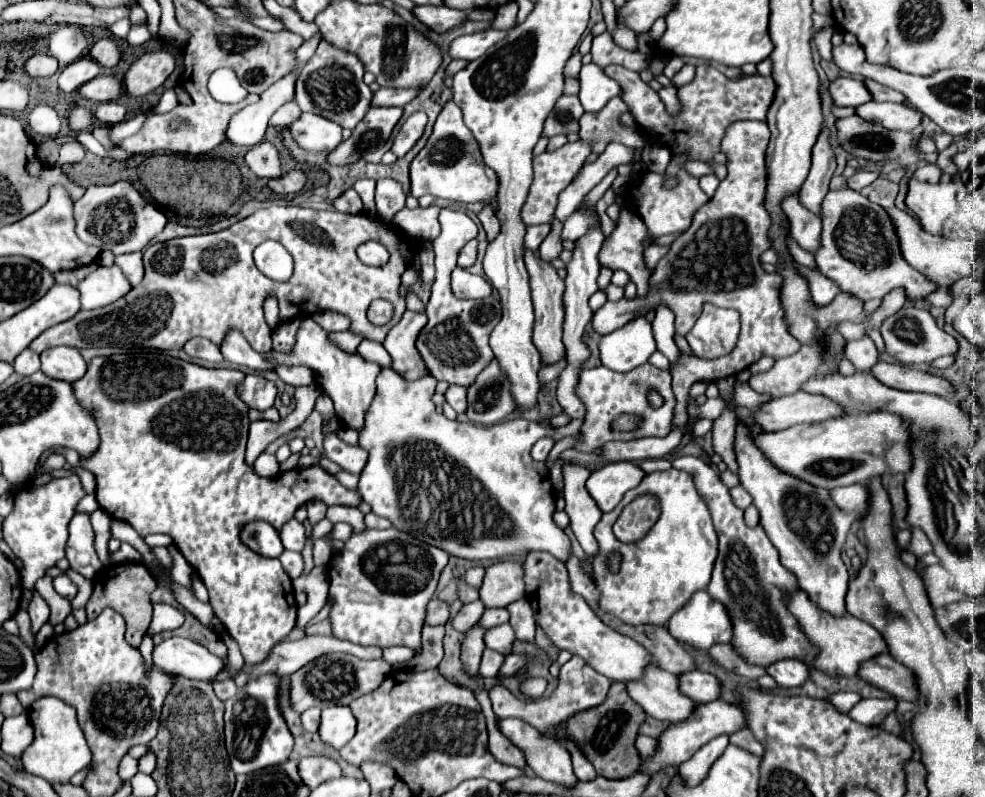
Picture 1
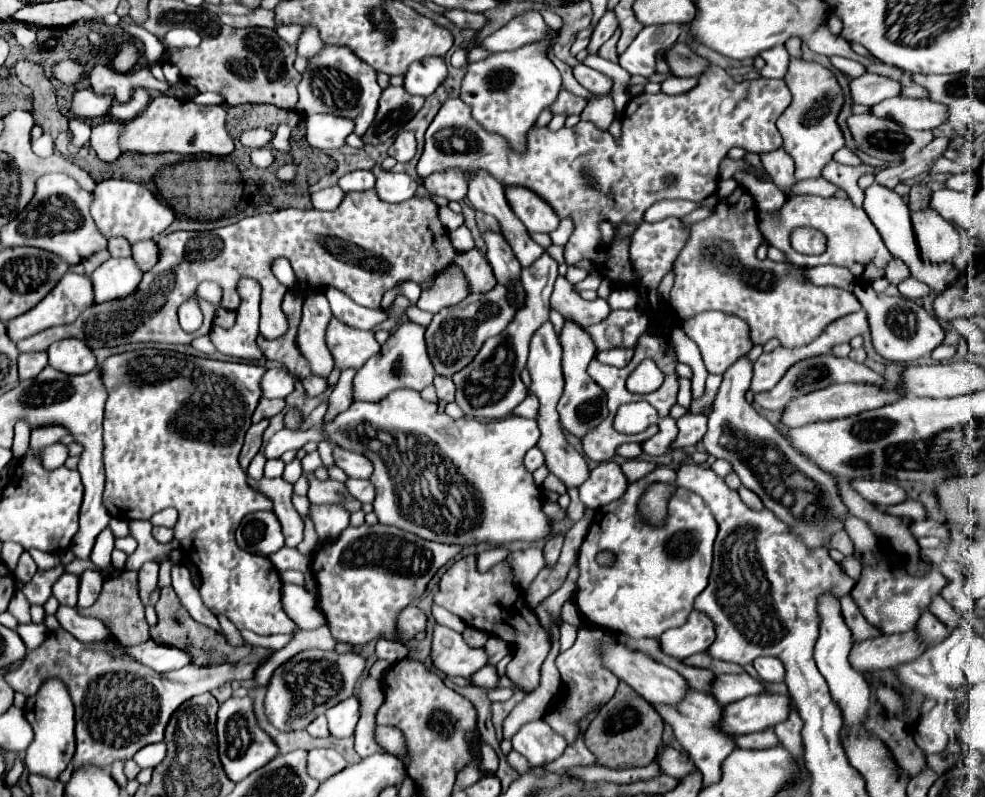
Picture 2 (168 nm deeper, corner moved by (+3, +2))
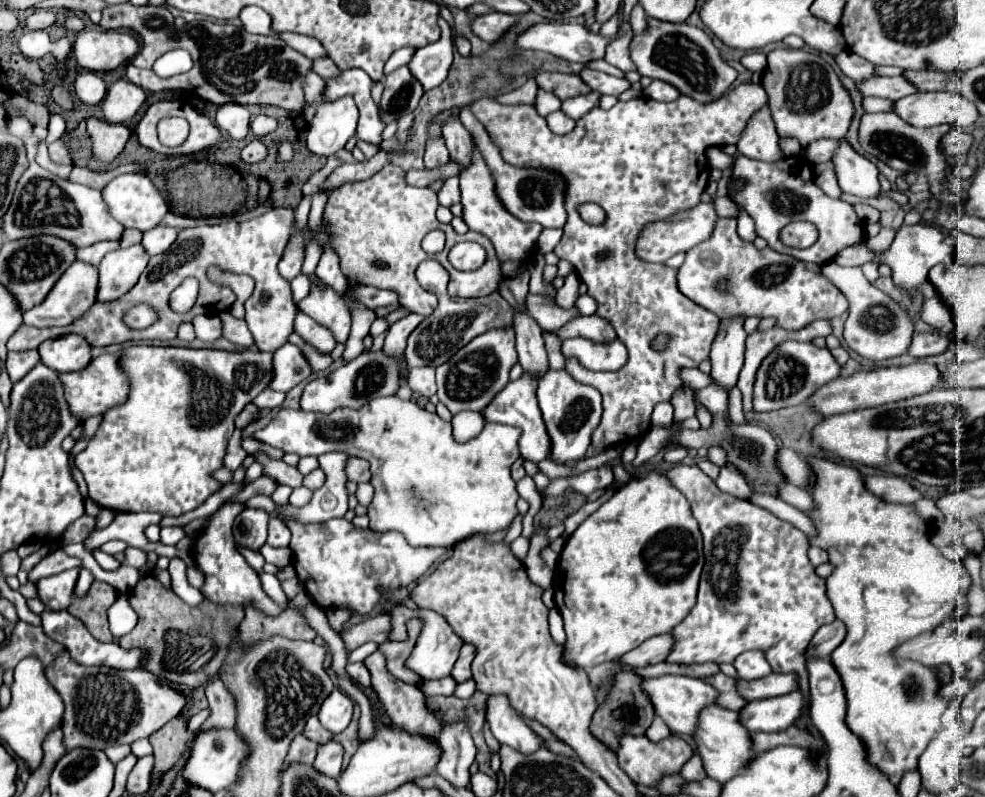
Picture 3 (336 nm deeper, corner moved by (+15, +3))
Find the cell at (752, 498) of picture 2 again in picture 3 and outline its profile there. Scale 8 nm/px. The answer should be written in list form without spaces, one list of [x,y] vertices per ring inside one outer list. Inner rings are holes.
[[[723,467],[719,477],[717,477],[717,487],[725,493],[731,493],[735,497],[741,497],[741,499],[749,499],[751,497],[751,487],[747,485],[747,481],[737,473],[737,471],[731,471],[729,467]]]

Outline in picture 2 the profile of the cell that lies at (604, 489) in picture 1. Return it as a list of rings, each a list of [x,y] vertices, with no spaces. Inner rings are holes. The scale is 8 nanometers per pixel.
[[[607,460],[597,464],[591,470],[589,480],[579,486],[579,498],[585,506],[599,510],[601,506],[607,506],[609,502],[615,502],[617,498],[621,498],[627,486],[629,486],[629,480],[623,474],[621,466],[615,460]]]

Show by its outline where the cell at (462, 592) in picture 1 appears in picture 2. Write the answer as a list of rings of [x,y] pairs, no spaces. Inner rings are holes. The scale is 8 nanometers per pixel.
[[[475,556],[457,560],[439,580],[435,604],[457,614],[467,626],[485,630],[487,634],[507,640],[515,648],[515,656],[507,666],[507,676],[517,688],[523,688],[525,692],[531,692],[539,686],[539,670],[551,646],[533,610],[527,608],[525,600],[521,598],[521,592],[513,586],[507,564],[499,562],[485,574],[479,574],[475,568]]]

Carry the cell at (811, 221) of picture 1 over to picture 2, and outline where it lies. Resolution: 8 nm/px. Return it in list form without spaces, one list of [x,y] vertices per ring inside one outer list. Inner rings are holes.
[[[779,148],[773,152],[761,154],[761,162],[767,174],[771,176],[771,182],[785,194],[785,198],[791,198],[793,194],[789,190],[797,184],[793,176],[793,158],[783,148]]]

